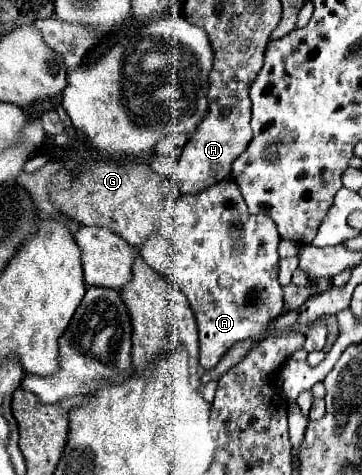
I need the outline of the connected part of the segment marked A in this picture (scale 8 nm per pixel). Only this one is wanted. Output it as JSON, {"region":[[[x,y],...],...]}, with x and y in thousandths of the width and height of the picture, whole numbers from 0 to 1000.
{"region":[[[638,375],[555,408],[500,413],[456,455],[434,459],[434,480],[384,535],[517,623],[550,691],[555,775],[594,775],[655,720],[727,707],[738,682],[782,657],[765,514],[760,467],[688,451]]]}

